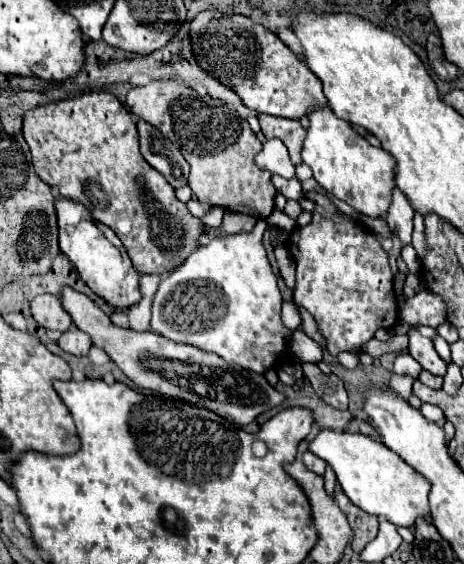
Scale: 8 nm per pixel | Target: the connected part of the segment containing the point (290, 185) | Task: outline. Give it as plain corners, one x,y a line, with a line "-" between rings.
272,175
272,183
274,183
276,191
282,193
286,199
294,199
294,201
302,199
302,187
300,187
298,179
284,179
278,175

